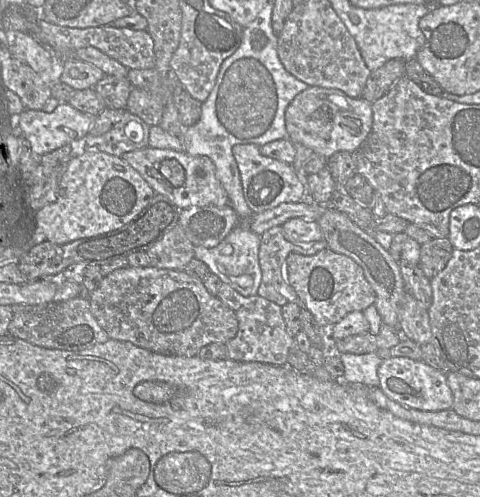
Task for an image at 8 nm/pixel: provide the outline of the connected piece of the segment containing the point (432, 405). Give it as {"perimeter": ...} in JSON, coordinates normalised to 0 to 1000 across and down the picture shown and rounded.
{"perimeter":[[[815,718],[796,724],[788,740],[794,785],[817,805],[844,819],[877,827],[919,827],[944,819],[946,797],[931,771],[931,755],[879,724]]]}

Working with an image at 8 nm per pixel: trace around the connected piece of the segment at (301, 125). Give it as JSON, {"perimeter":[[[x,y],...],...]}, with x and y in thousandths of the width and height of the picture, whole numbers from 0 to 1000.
{"perimeter":[[[644,173],[625,185],[594,225],[598,280],[681,320],[708,304],[740,306],[771,268],[775,243],[773,207],[754,197],[727,195],[698,177],[663,173]]]}

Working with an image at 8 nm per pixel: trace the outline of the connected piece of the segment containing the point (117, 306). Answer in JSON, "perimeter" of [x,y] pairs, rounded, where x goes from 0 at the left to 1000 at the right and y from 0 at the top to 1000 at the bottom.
{"perimeter":[[[306,537],[242,541],[215,557],[204,577],[183,592],[190,628],[227,682],[265,686],[310,706],[354,716],[408,716],[415,704],[442,690],[471,692],[496,666],[496,642],[452,596],[440,594],[423,567],[383,543]]]}

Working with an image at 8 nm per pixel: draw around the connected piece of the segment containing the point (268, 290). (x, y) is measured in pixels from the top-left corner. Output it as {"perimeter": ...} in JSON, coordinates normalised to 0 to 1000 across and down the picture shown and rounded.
{"perimeter":[[[585,455],[563,459],[542,479],[540,533],[546,559],[535,592],[583,618],[619,608],[621,596],[592,555],[594,523],[606,509],[654,513],[683,499],[679,485],[608,489],[592,477]]]}

